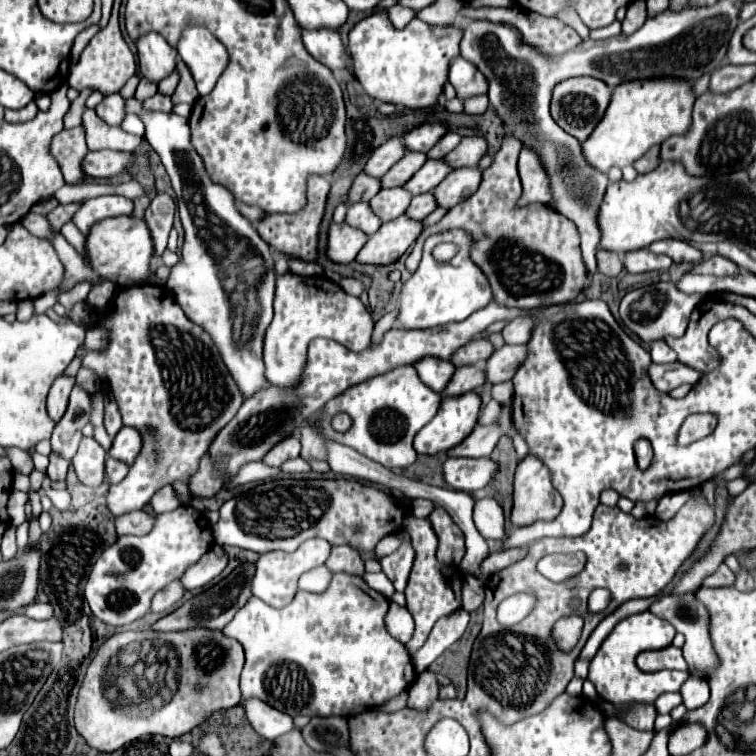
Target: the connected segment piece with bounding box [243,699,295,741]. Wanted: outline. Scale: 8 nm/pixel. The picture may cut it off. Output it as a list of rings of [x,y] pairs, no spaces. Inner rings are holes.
[[[249,699],[243,701],[245,705],[245,715],[251,723],[251,727],[265,739],[275,741],[277,737],[289,733],[295,725],[293,725],[293,717],[269,707],[267,703],[259,701],[259,699]]]

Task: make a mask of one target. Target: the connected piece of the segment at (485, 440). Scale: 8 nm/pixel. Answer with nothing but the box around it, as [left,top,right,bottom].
[447,405,529,459]

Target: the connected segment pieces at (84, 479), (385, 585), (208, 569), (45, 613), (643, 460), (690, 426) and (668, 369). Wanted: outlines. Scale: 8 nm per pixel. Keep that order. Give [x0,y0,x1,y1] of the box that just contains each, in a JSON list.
[[73,437,107,489],[363,571,395,597],[181,545,227,591],[25,603,53,619],[635,439,653,471],[677,413,717,447],[649,361,701,393]]

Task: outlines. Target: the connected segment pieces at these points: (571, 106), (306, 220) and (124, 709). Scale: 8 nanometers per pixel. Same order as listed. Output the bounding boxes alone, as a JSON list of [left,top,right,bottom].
[[551,77,611,141],[257,177,331,261],[75,627,243,753]]

